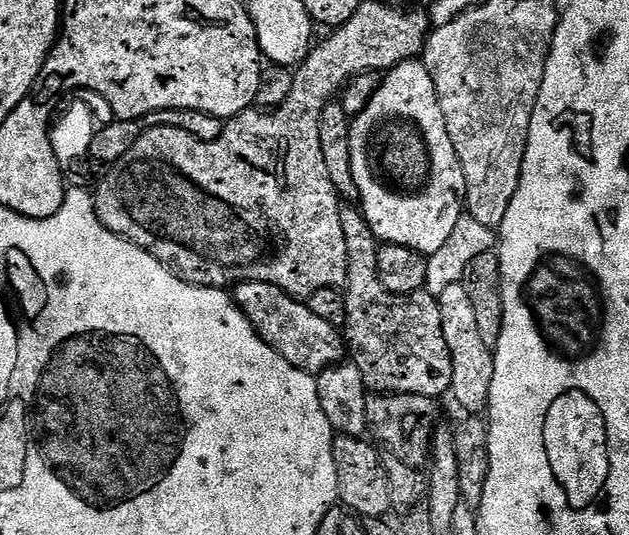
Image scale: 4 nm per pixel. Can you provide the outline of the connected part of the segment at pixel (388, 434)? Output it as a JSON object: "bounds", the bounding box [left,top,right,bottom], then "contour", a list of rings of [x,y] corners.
{"bounds":[367,393,440,470],"contour":[[[380,393],[368,396],[367,427],[370,436],[384,450],[387,448],[386,452],[390,456],[401,459],[406,465],[412,465],[414,469],[422,470],[428,464],[433,434],[440,424],[439,404],[440,402],[434,397],[408,393]]]}

